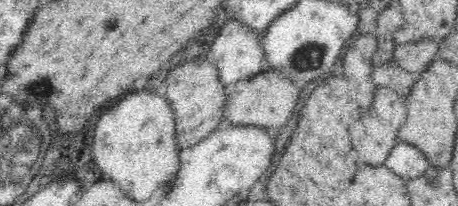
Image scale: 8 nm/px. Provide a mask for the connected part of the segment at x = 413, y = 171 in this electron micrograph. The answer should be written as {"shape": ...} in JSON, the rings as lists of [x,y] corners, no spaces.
{"shape":[[[400,141],[390,150],[386,166],[394,174],[408,180],[420,176],[430,166],[430,162],[419,148]]]}

